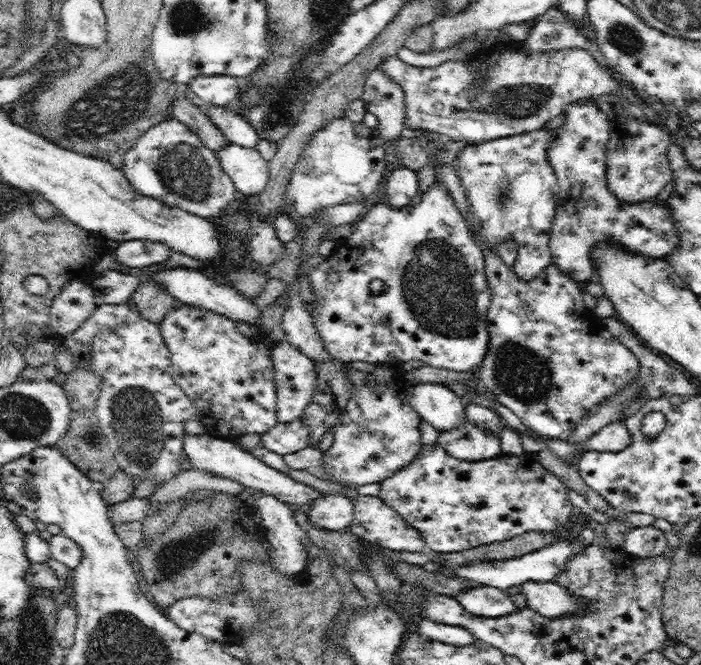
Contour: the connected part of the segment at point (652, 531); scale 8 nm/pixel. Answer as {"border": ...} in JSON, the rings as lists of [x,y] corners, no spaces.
{"border":[[[649,525],[646,527],[632,527],[624,534],[622,549],[634,556],[658,556],[662,554],[666,545],[664,531]]]}

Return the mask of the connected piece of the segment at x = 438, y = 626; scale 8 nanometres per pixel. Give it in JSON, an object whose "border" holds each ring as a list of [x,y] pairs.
{"border":[[[430,618],[418,619],[418,634],[430,641],[444,642],[453,646],[469,646],[477,640],[474,634],[460,626],[433,622]]]}

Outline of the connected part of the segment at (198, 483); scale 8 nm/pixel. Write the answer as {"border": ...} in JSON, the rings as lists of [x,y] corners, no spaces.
{"border":[[[195,468],[181,470],[178,476],[156,487],[149,496],[154,512],[170,501],[186,499],[196,491],[206,492],[215,490],[231,495],[237,495],[245,489],[243,484],[230,480],[225,476],[216,476],[211,472],[196,470]]]}

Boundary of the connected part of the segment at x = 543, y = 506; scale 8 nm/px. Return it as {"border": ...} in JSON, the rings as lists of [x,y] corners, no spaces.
{"border":[[[437,442],[423,444],[416,458],[408,466],[385,478],[380,483],[378,497],[391,506],[410,526],[418,529],[428,551],[453,553],[468,550],[472,546],[487,545],[510,540],[524,532],[558,532],[572,524],[572,503],[565,484],[544,468],[537,453],[463,461],[451,457]]]}

